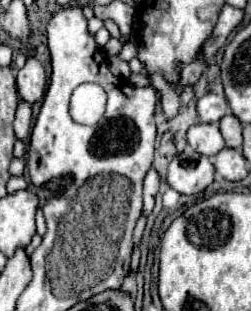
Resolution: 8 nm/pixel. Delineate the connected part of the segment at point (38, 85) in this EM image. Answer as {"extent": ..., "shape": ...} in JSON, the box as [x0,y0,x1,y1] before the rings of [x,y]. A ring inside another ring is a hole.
{"extent":[17,57,45,103],"shape":[[[29,57],[27,63],[17,71],[17,89],[23,101],[35,103],[45,93],[45,71],[35,57]]]}

